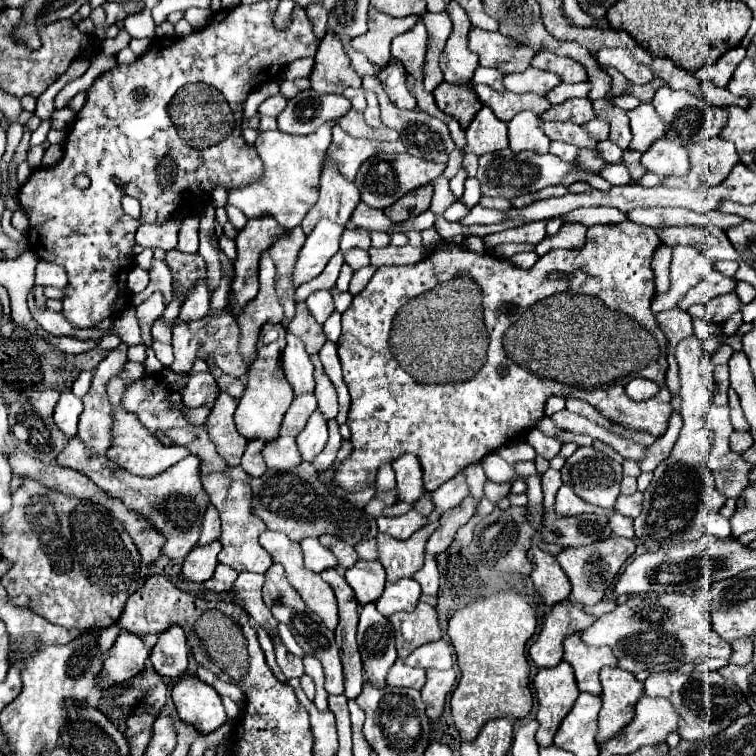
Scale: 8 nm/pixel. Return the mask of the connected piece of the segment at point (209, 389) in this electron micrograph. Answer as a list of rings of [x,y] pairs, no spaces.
[[[211,372],[191,374],[181,396],[183,396],[183,404],[189,408],[199,408],[199,406],[211,408],[219,396],[219,386],[211,376]]]

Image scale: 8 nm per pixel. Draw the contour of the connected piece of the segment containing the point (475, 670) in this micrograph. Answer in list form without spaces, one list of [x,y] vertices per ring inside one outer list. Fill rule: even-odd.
[[[497,592],[493,596],[487,596],[487,598],[481,598],[481,602],[473,602],[461,610],[457,610],[453,614],[453,618],[449,620],[449,638],[455,646],[455,654],[457,654],[457,664],[459,664],[459,670],[461,670],[461,678],[459,678],[459,684],[457,688],[453,690],[451,694],[451,716],[453,716],[453,724],[455,728],[459,730],[459,736],[461,740],[475,740],[477,738],[477,732],[493,718],[525,718],[531,708],[533,708],[533,694],[531,694],[531,688],[529,688],[529,664],[527,664],[527,658],[525,658],[525,642],[535,634],[535,628],[537,628],[537,618],[535,618],[535,612],[531,608],[531,604],[527,602],[527,598],[523,594],[517,594],[517,592]]]

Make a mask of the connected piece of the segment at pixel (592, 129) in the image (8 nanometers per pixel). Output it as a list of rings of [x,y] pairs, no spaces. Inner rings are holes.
[[[601,118],[587,122],[583,128],[589,132],[589,136],[595,136],[595,140],[605,140],[609,136],[609,124]]]

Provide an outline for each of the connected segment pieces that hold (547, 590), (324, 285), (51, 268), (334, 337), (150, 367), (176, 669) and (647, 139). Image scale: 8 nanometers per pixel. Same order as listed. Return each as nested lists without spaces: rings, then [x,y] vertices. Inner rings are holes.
[[[531,546],[527,552],[529,560],[533,562],[533,572],[531,580],[537,588],[537,592],[543,596],[543,602],[553,606],[559,600],[569,598],[571,594],[571,584],[561,566],[557,564],[555,556],[551,556],[545,550],[539,550],[537,546]]]
[[[339,250],[339,252],[329,260],[329,264],[325,266],[325,270],[323,270],[317,278],[309,280],[307,284],[303,284],[303,286],[295,292],[295,300],[297,300],[297,302],[299,302],[299,300],[305,300],[309,294],[313,294],[313,292],[317,292],[317,290],[331,290],[331,288],[335,286],[335,282],[337,282],[341,264],[343,264],[343,252]]]
[[[39,260],[37,272],[35,272],[35,284],[37,284],[37,286],[65,288],[65,286],[67,286],[67,274],[65,274],[65,270],[63,270],[61,266]]]
[[[333,312],[333,314],[327,318],[327,322],[323,324],[323,330],[325,330],[325,334],[327,334],[327,338],[329,338],[331,342],[337,342],[339,336],[341,336],[341,314],[339,314],[339,312]]]
[[[147,348],[147,364],[145,364],[145,370],[147,370],[147,374],[155,374],[155,372],[161,372],[163,370],[163,364],[157,360],[153,348]]]
[[[171,626],[165,634],[159,634],[159,642],[151,650],[153,668],[167,678],[179,678],[187,670],[187,638],[179,626]]]
[[[639,104],[637,108],[629,110],[627,116],[631,120],[631,132],[633,132],[633,140],[629,144],[631,150],[645,152],[649,144],[653,144],[653,140],[665,136],[665,124],[657,116],[653,104]]]

